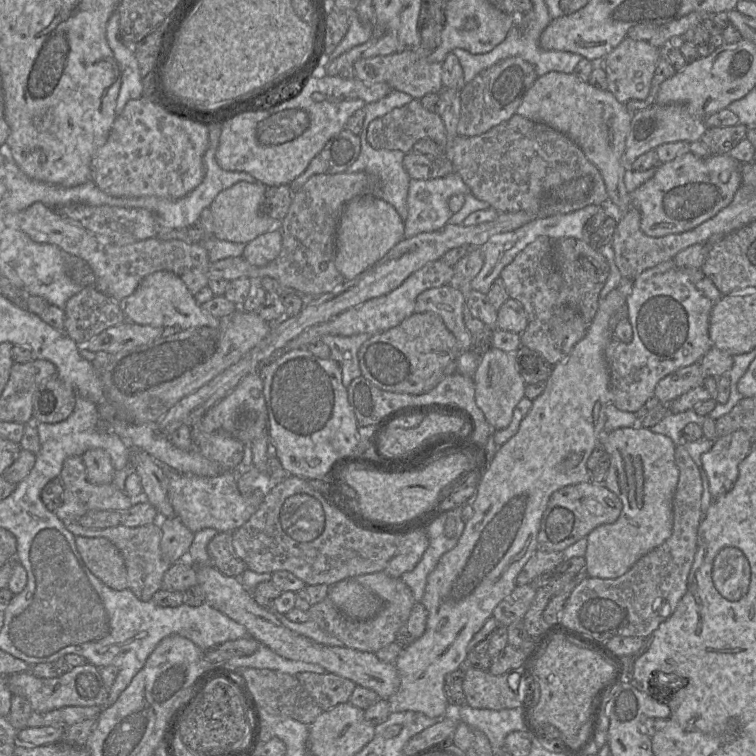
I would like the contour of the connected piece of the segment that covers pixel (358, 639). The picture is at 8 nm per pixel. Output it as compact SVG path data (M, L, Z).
M384 571L360 575L348 579L355 579L358 583L379 596L383 600L383 608L381 609L381 611L375 617L366 621L352 620L343 616L327 596L321 602L310 607L310 609L308 610L310 620L316 622L320 629L324 632L341 640L344 643L345 647L363 652L375 653L379 649L395 642L399 629L407 622L412 608L416 603L414 595L411 589L401 580L401 578L390 577Z

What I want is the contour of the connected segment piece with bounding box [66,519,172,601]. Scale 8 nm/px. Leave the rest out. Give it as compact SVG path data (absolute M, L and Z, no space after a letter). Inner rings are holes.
M160 519L157 522L137 527L127 527L120 524L110 528L86 528L78 523L69 523L66 524L66 528L75 537L102 537L112 542L124 560L128 588L139 600L150 601L154 593L161 589L164 574L172 564L165 561L160 548L162 538Z

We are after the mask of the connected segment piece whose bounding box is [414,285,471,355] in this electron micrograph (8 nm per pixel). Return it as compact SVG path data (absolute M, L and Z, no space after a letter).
M450 285L425 290L416 298L415 313L430 312L441 317L460 344L460 355L470 350L471 336L463 319L466 289Z

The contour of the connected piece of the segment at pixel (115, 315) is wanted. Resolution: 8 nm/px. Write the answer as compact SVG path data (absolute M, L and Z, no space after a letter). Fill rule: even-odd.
M89 286L67 301L64 333L83 346L107 328L117 326L124 320L122 303L116 302L95 286Z

